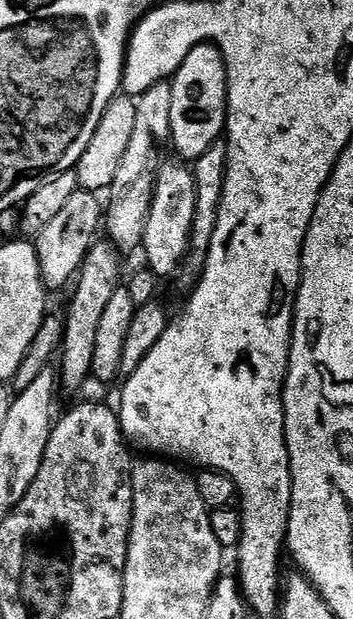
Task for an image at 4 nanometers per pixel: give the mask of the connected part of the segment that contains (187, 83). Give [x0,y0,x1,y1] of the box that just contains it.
[170,43,229,161]

